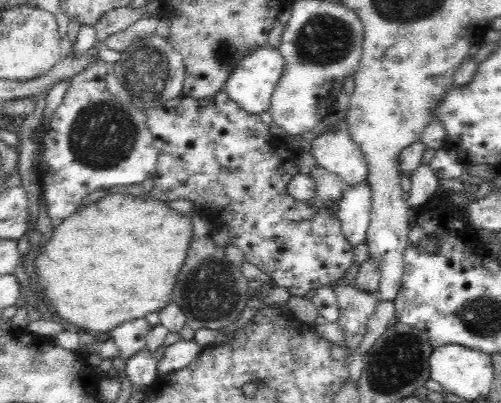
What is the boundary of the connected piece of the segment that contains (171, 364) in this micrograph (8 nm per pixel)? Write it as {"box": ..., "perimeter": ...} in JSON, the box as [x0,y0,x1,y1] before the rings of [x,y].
{"box":[156,338,201,378],"perimeter":[[[194,338],[179,339],[167,346],[156,364],[157,377],[161,378],[163,375],[185,368],[191,360],[198,357],[201,347]]]}

